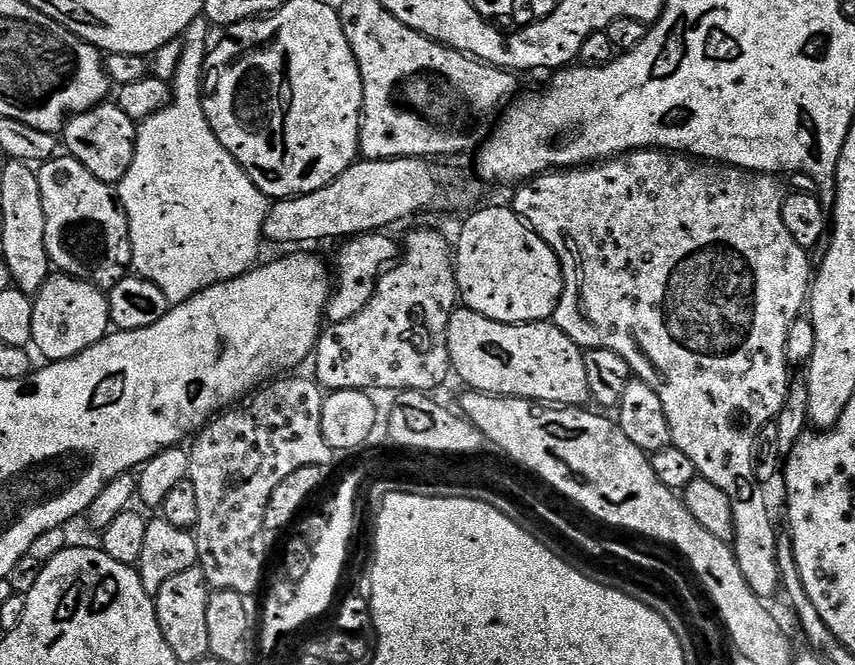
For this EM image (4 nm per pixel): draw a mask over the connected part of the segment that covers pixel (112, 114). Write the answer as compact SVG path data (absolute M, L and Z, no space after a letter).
M114 102L99 104L96 108L86 110L73 116L62 129L62 144L67 155L73 156L94 178L116 186L130 170L130 162L136 149L137 125Z

